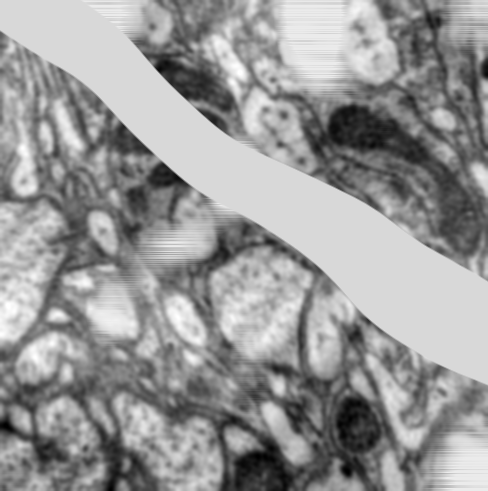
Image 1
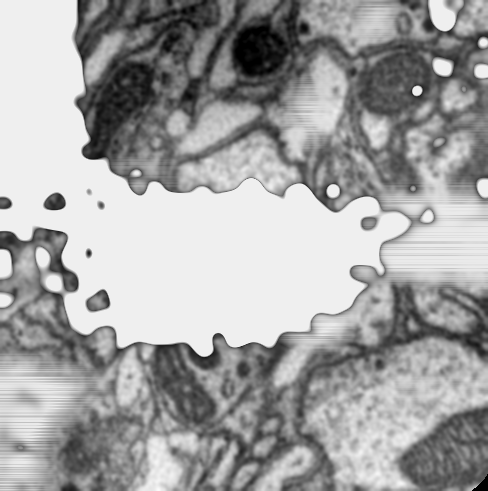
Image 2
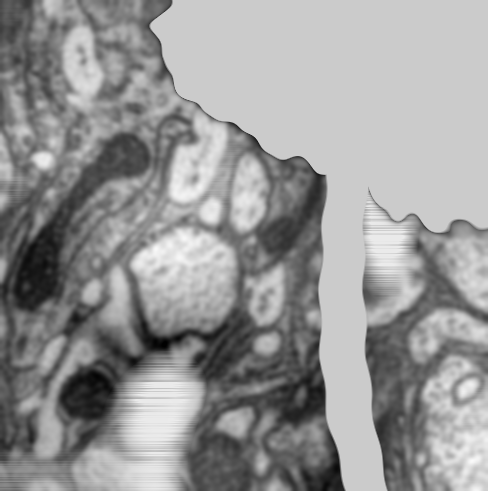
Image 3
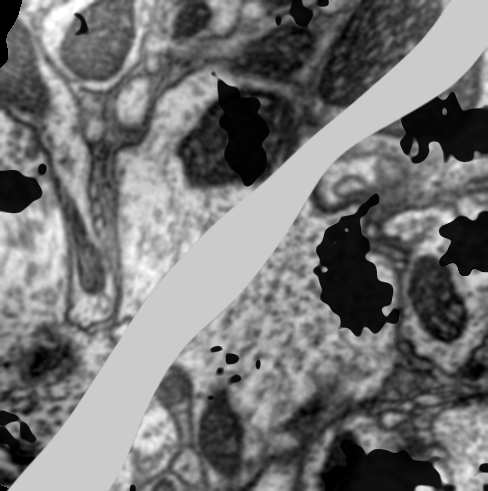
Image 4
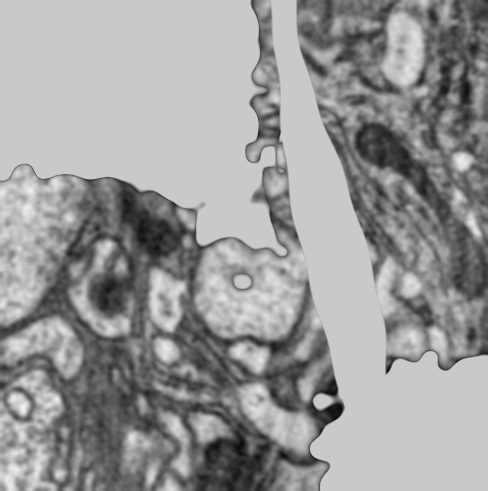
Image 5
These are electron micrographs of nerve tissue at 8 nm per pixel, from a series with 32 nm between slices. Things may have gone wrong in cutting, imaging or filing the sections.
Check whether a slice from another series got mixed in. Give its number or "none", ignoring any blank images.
4

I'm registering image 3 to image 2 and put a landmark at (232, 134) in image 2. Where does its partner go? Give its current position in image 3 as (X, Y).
(135, 318)

